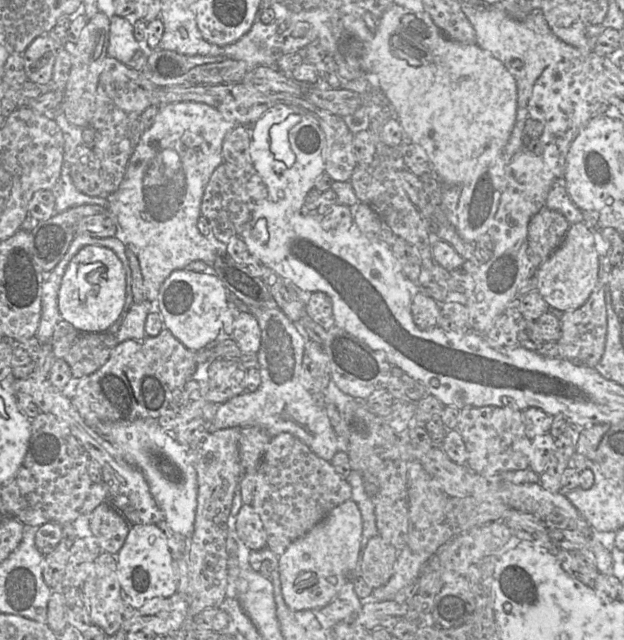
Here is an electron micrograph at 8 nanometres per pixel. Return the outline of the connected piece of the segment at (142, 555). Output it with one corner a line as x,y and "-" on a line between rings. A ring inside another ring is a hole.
156,524
130,525
130,531
116,554
123,592
135,609
159,598
168,598
178,590
175,559
165,534

